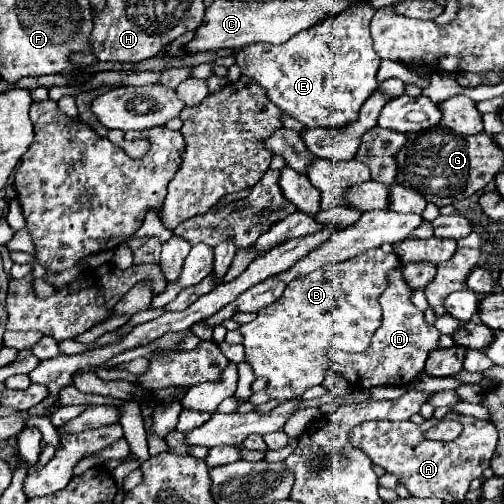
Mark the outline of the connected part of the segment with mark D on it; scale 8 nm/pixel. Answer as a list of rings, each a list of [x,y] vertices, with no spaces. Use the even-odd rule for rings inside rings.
[[[402,265],[388,273],[388,287],[380,297],[380,305],[384,311],[384,319],[380,329],[374,333],[372,345],[362,353],[344,353],[344,351],[328,351],[330,371],[346,377],[352,387],[370,389],[376,385],[408,385],[422,371],[430,351],[438,349],[440,331],[436,327],[426,325],[424,315],[410,301],[412,289],[404,283]]]

